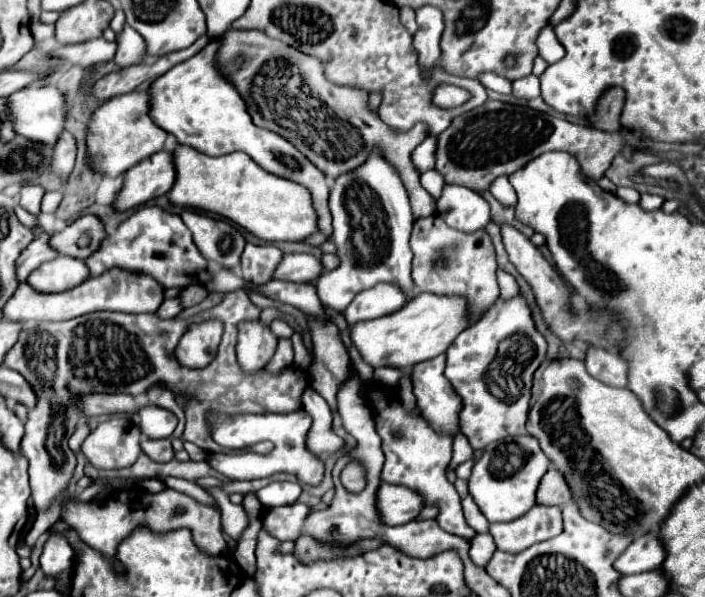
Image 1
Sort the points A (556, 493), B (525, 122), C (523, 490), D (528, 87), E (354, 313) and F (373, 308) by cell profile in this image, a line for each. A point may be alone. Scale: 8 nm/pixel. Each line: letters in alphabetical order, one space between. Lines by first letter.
A
B
C
D
E F

